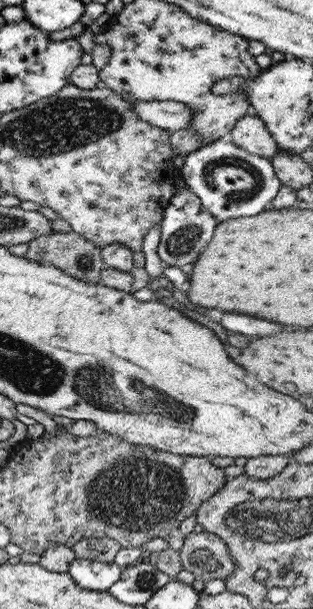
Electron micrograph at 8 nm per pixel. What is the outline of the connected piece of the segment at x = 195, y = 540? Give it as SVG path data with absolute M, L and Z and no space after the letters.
M198 528L185 535L183 544L178 549L178 558L183 570L190 571L195 579L202 579L204 582L209 581L209 579L224 581L226 575L234 572L234 563L231 554L228 553L227 544L220 537Z

